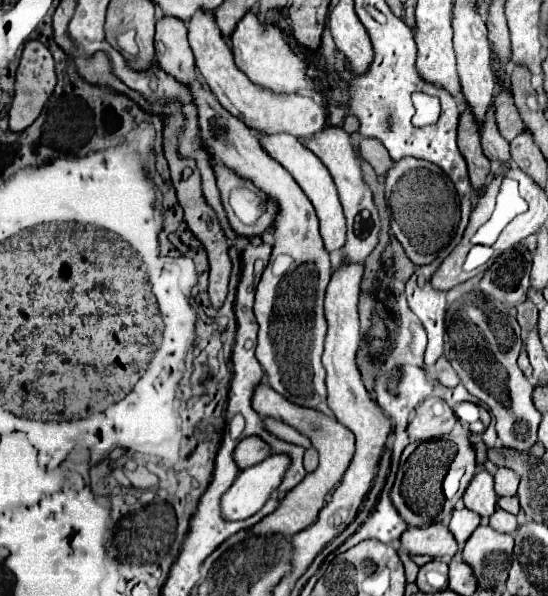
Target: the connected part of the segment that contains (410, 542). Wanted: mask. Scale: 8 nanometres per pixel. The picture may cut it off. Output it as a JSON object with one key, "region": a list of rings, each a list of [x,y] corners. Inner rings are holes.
{"region":[[[430,524],[428,528],[410,526],[402,538],[402,548],[408,554],[428,554],[432,558],[454,556],[458,552],[458,542],[454,534],[444,524]]]}

